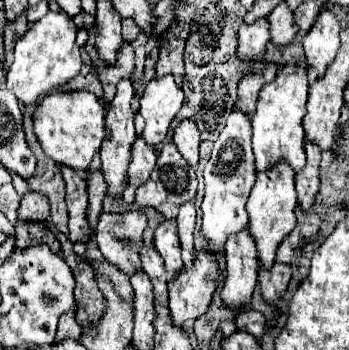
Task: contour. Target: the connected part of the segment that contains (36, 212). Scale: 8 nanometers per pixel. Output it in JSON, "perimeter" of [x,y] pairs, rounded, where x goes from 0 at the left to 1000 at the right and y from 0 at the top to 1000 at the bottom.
{"perimeter":[[[77,549],[60,566],[60,589],[54,589],[54,629],[72,634],[123,634],[140,623],[140,583],[135,583],[135,560],[123,560],[117,549]]]}

